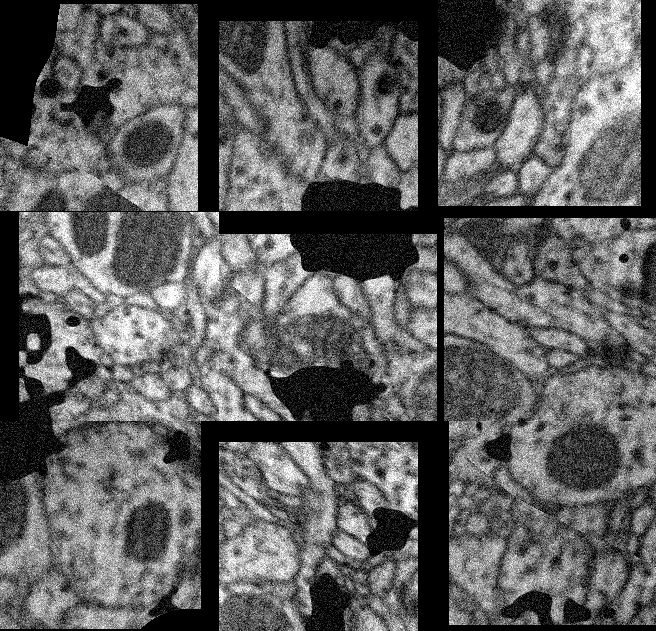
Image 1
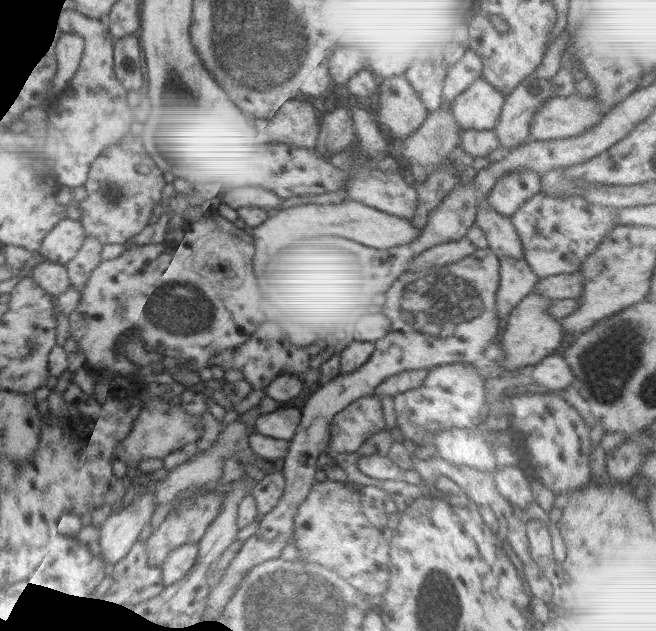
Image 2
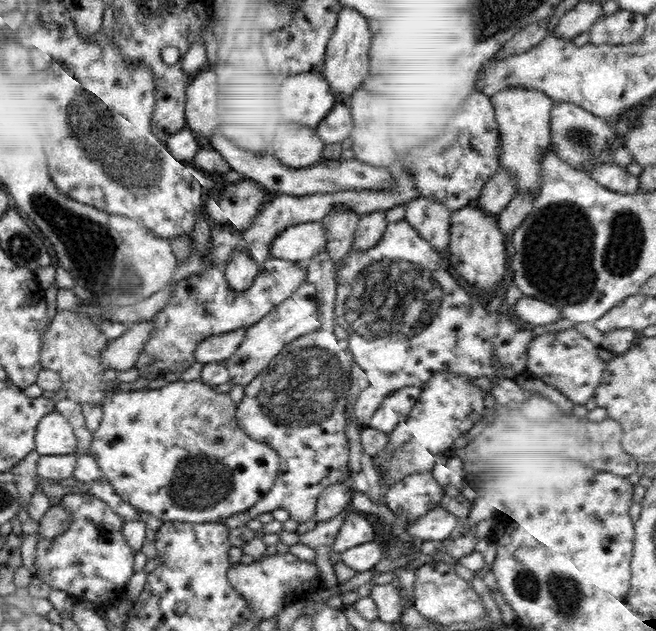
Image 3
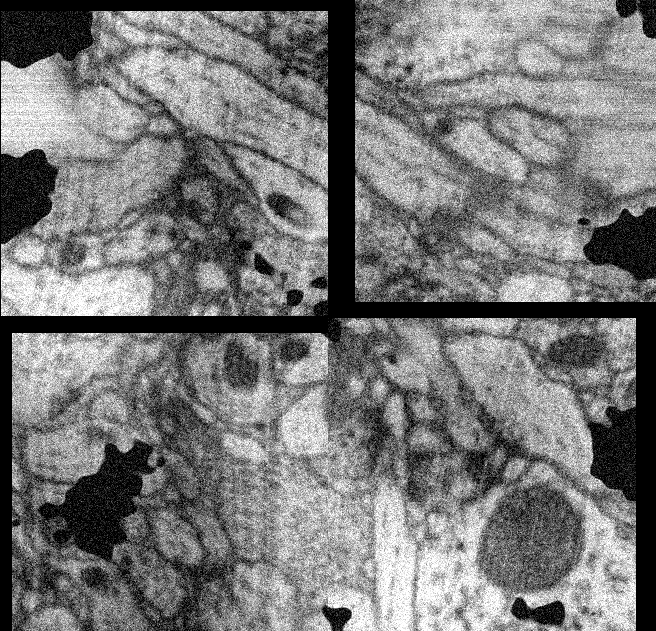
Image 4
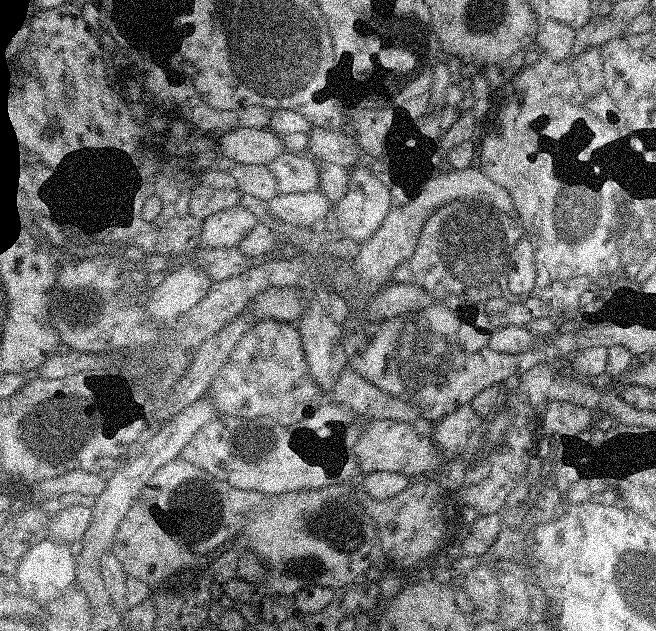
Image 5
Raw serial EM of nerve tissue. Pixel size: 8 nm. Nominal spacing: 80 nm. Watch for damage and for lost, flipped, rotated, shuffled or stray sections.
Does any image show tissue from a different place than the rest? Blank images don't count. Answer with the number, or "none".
4

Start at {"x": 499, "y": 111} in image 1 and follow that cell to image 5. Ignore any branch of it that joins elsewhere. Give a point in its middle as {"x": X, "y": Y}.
{"x": 257, "y": 180}

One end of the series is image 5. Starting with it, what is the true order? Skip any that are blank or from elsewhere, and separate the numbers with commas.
5, 2, 1, 3

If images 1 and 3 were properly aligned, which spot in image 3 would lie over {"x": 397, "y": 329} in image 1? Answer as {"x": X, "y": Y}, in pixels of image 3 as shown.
{"x": 321, "y": 275}

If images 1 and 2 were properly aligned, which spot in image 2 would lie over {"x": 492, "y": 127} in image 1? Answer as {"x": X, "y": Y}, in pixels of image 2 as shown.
{"x": 419, "y": 60}

